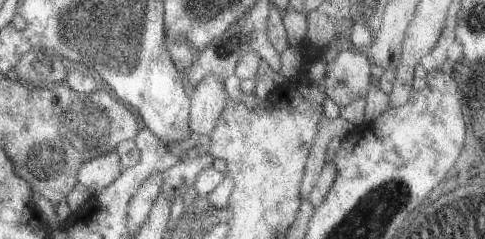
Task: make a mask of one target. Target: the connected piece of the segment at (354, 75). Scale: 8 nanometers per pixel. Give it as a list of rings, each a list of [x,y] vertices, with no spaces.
[[[339,51],[333,59],[325,57],[325,75],[321,79],[325,95],[339,107],[363,99],[369,91],[369,59],[363,51]]]

